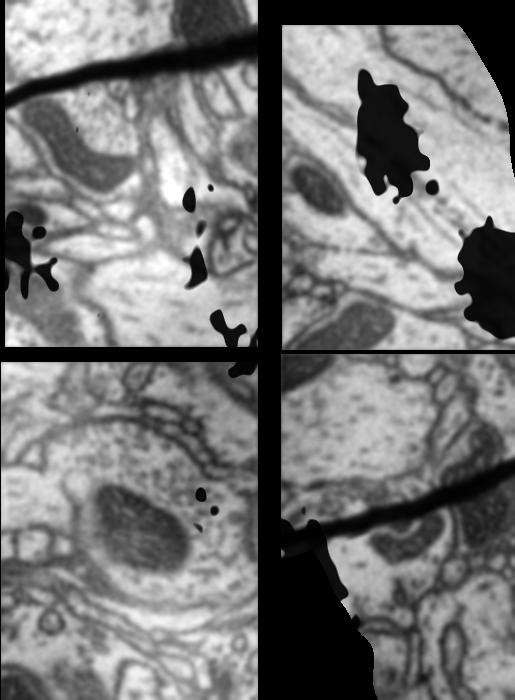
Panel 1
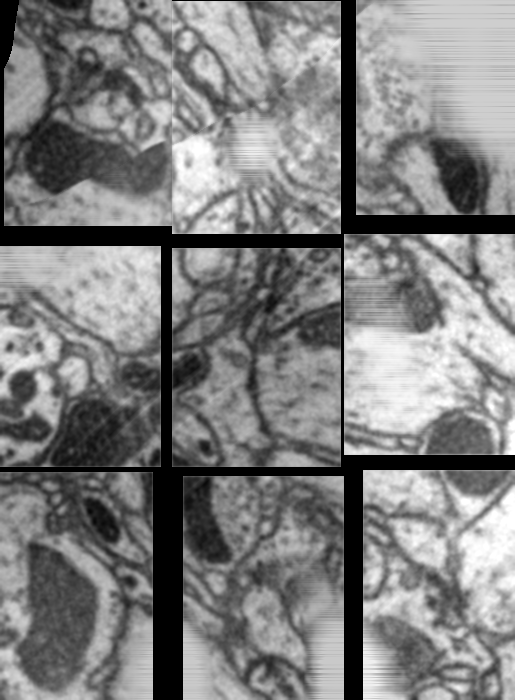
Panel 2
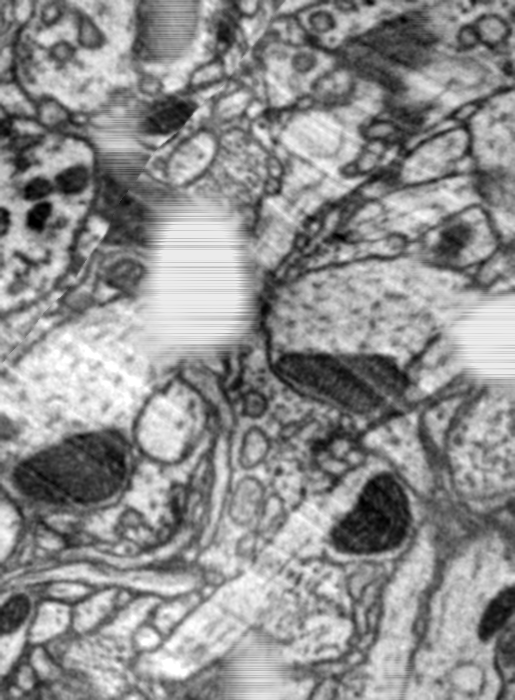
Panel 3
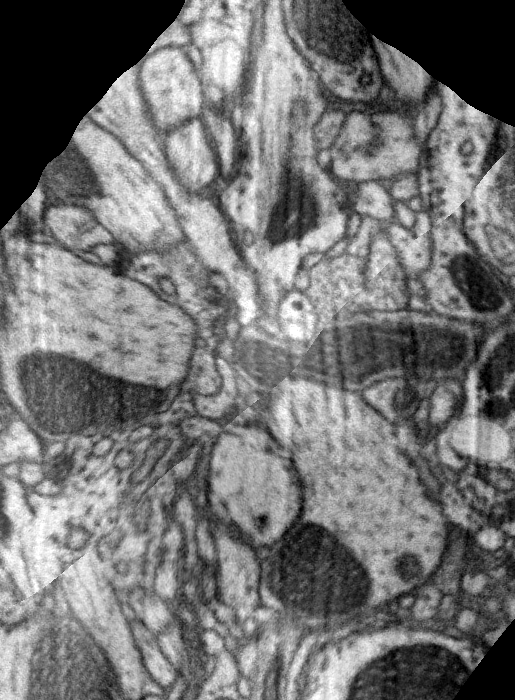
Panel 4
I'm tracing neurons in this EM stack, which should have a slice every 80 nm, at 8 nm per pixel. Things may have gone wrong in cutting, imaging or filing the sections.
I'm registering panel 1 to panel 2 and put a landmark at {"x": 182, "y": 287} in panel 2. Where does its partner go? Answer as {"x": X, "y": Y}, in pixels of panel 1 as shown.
{"x": 421, "y": 385}

